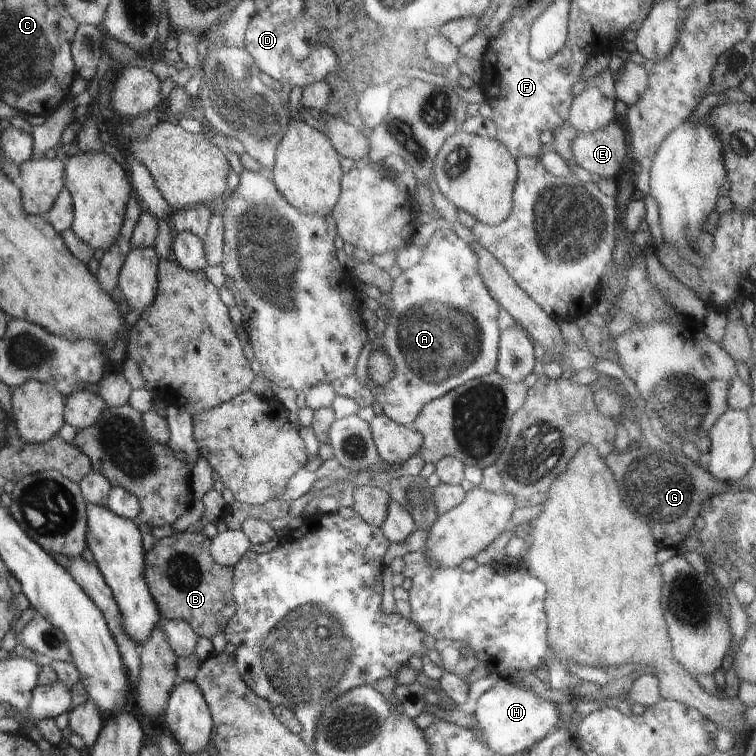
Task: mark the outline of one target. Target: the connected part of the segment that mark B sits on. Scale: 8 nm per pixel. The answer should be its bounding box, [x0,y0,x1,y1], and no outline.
[144,530,237,640]

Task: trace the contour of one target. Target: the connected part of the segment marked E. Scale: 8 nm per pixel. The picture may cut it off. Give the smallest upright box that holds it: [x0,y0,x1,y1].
[572,124,627,179]

